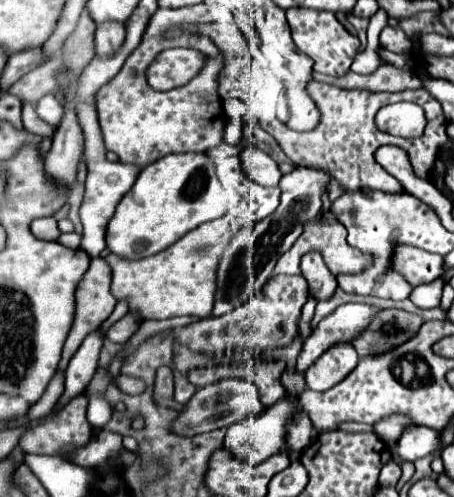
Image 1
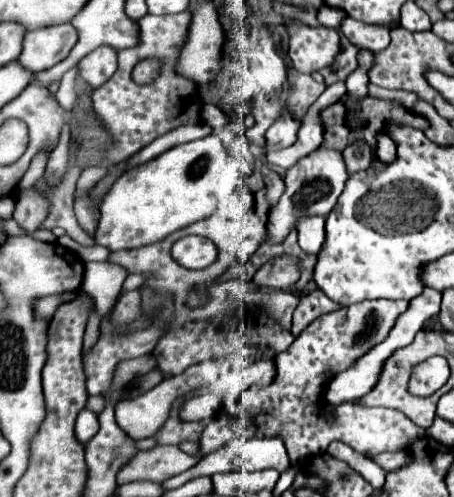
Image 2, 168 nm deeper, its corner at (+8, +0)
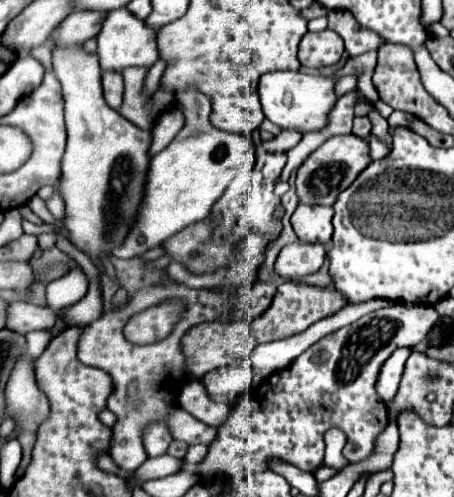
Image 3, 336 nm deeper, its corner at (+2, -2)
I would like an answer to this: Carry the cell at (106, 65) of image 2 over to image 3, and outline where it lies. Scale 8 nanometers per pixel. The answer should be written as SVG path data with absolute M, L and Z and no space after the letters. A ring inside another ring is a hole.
M106 73L102 75L102 87L104 87L104 99L112 109L120 109L122 95L124 95L124 83L118 73Z

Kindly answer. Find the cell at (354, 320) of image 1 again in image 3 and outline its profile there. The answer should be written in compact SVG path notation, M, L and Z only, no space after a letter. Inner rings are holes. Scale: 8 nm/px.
M394 303L392 307L370 313L358 319L356 323L338 329L336 333L322 337L298 359L294 359L288 369L282 369L270 375L268 379L264 379L264 383L256 389L256 401L252 405L252 413L244 417L236 417L234 413L224 421L222 427L218 427L218 441L214 441L214 445L208 447L210 451L202 463L198 465L184 463L182 469L192 473L202 473L202 475L220 475L220 473L234 473L234 471L258 473L268 469L270 459L280 459L280 461L296 465L302 471L314 473L324 459L324 433L330 427L338 427L348 435L344 457L350 463L358 463L366 459L366 453L370 453L370 449L374 447L374 437L388 423L386 403L376 393L380 367L398 347L418 345L436 321L438 321L438 313L434 313L434 307L426 307L418 303Z

